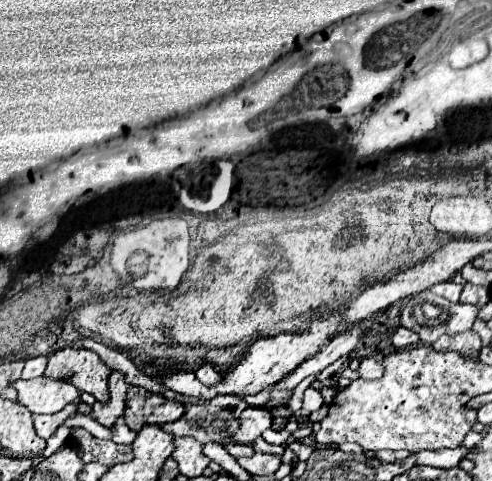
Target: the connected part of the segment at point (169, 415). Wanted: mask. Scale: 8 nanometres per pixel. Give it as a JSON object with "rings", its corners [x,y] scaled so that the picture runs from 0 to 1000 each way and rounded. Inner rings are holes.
{"rings":[[[262,805],[250,871],[266,896],[283,896],[295,879],[348,879],[364,871],[372,859],[372,838],[356,830],[335,830],[331,821],[307,817],[295,805]]]}

